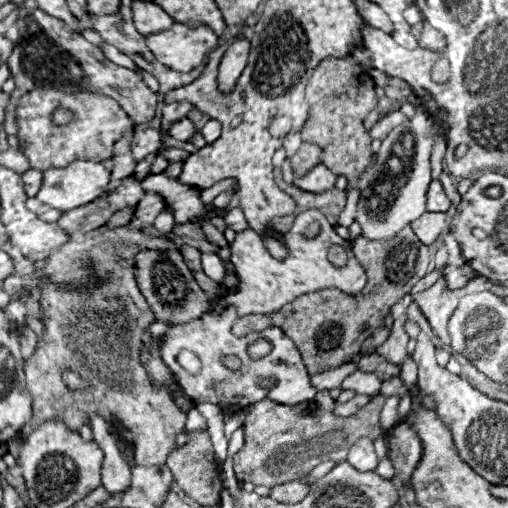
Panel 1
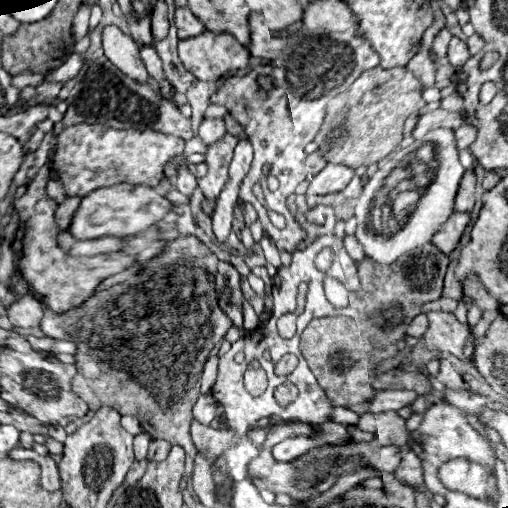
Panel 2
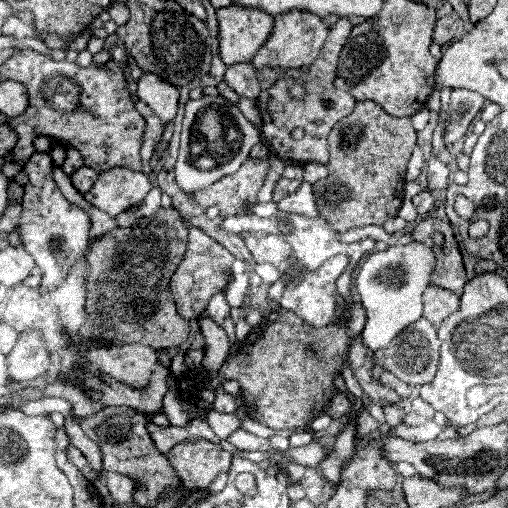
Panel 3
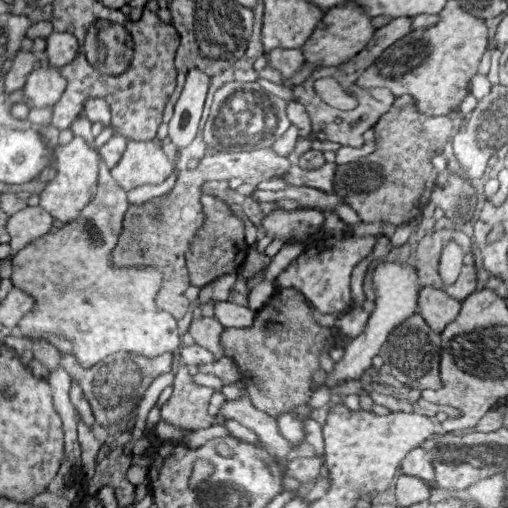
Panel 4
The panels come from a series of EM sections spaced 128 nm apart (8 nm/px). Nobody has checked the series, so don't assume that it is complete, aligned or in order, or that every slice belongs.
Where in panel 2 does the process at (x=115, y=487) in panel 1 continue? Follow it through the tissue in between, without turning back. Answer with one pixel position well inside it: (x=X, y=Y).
(x=141, y=443)

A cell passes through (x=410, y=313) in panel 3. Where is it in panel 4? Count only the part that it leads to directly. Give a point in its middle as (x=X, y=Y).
(x=397, y=289)

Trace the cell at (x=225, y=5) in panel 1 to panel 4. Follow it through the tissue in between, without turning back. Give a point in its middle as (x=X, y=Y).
(x=344, y=33)

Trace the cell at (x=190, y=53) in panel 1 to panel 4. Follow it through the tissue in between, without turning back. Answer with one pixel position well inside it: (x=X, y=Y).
(x=288, y=21)

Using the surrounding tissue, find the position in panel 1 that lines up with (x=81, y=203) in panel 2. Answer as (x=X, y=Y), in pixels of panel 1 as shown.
(x=47, y=180)

